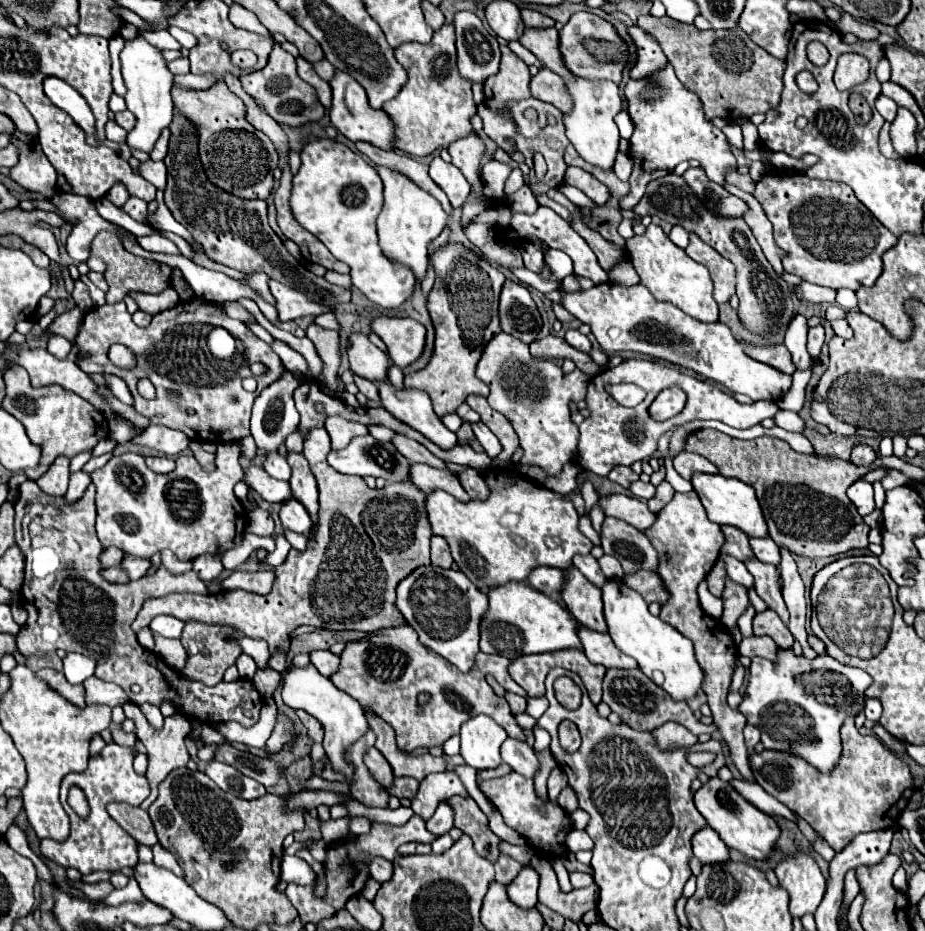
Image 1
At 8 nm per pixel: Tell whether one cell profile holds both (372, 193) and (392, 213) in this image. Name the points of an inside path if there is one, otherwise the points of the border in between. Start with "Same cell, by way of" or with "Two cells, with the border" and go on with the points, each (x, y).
Two cells, with the border (376, 168), (384, 186), (383, 209), (376, 221), (379, 246), (383, 254), (392, 263), (407, 267), (415, 277), (416, 282)

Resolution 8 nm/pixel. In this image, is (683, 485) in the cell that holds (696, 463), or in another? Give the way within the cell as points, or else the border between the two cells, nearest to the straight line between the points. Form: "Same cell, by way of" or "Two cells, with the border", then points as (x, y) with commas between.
Two cells, with the border (672, 459), (672, 463), (675, 467), (675, 470), (685, 480), (691, 481)

